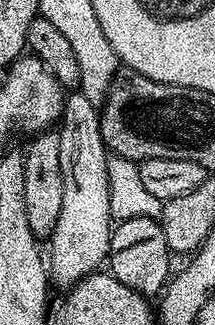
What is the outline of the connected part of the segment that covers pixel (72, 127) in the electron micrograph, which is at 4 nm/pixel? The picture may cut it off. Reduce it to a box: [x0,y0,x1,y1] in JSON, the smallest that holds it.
[47,91,113,289]

